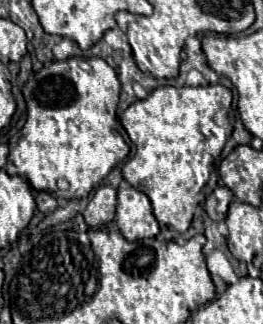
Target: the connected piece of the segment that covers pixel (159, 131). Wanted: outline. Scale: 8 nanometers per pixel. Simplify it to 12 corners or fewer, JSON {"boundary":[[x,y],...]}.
{"boundary":[[161,86],[121,114],[123,176],[191,226],[225,142],[231,90]]}

